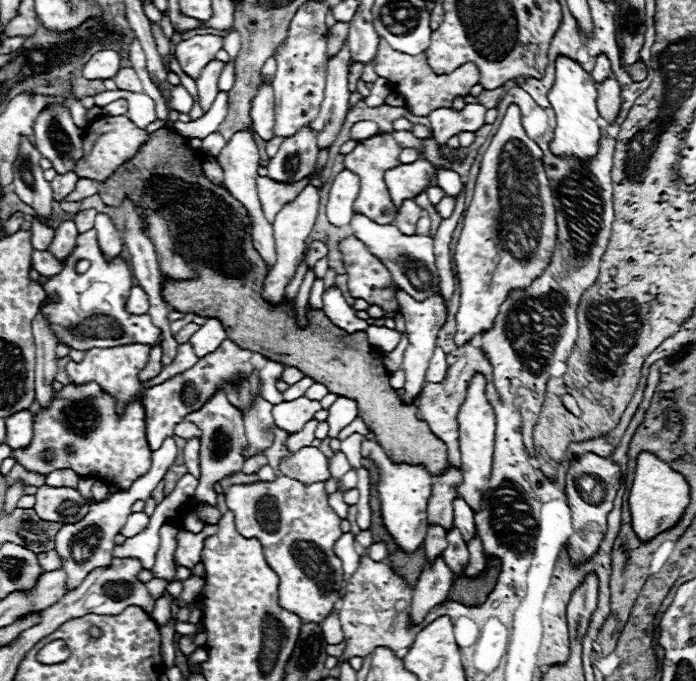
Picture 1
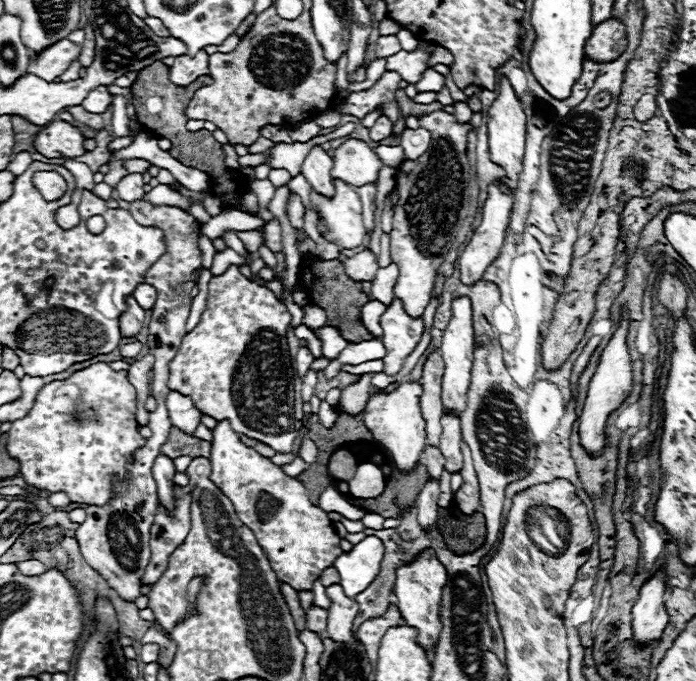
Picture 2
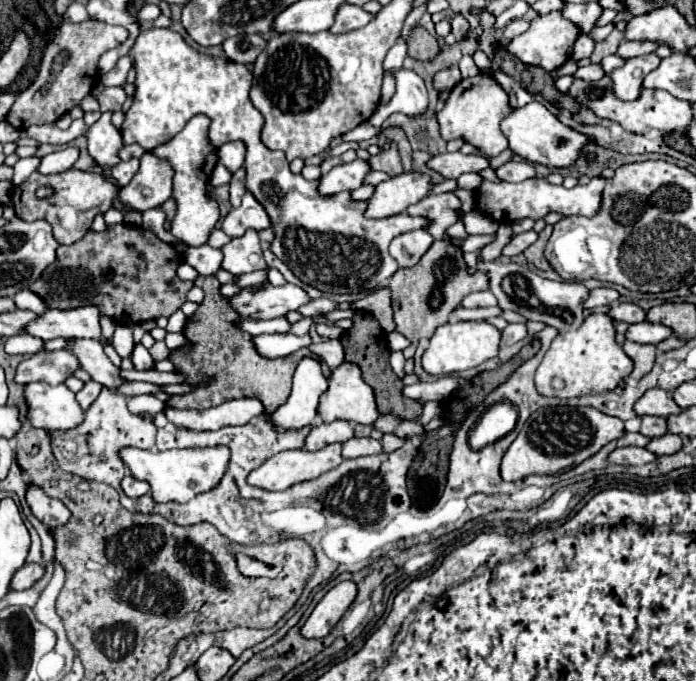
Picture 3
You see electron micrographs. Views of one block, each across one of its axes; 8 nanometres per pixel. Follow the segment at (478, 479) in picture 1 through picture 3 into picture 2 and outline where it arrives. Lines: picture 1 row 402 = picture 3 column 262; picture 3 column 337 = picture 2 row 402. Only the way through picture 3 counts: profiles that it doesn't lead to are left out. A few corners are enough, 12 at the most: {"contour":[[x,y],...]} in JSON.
{"contour":[[452,302],[442,334],[442,402],[466,410],[474,362],[472,304]]}

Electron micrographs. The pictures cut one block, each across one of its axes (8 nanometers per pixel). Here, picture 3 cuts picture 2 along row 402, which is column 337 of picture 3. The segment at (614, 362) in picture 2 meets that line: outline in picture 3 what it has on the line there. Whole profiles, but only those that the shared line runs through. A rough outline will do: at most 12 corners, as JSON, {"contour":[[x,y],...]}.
{"contour":[[340,582],[316,604],[300,634],[324,638],[356,598]]}

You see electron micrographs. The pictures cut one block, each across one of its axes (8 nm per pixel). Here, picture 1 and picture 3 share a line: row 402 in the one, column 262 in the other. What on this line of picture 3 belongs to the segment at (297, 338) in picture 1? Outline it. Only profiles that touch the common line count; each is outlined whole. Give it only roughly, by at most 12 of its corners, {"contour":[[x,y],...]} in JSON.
{"contour":[[214,276],[168,354],[196,390],[170,408],[204,410],[252,396],[264,414],[282,406],[298,362],[268,360]]}

